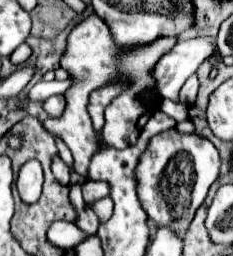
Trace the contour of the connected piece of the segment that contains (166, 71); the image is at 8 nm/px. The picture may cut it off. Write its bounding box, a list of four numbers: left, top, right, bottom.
[155,38,217,102]

